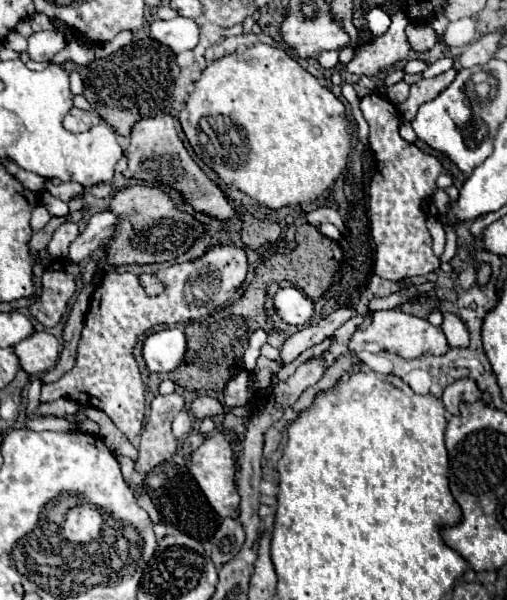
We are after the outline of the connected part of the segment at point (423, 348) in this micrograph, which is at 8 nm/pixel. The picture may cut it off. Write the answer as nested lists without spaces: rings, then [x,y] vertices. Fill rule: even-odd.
[[[394,309],[374,313],[372,323],[366,329],[358,329],[354,333],[354,339],[350,341],[350,351],[392,351],[402,359],[418,359],[422,355],[444,355],[446,351],[450,351],[450,345],[440,327],[434,327],[426,319],[418,319],[414,315],[402,313],[400,309]]]

